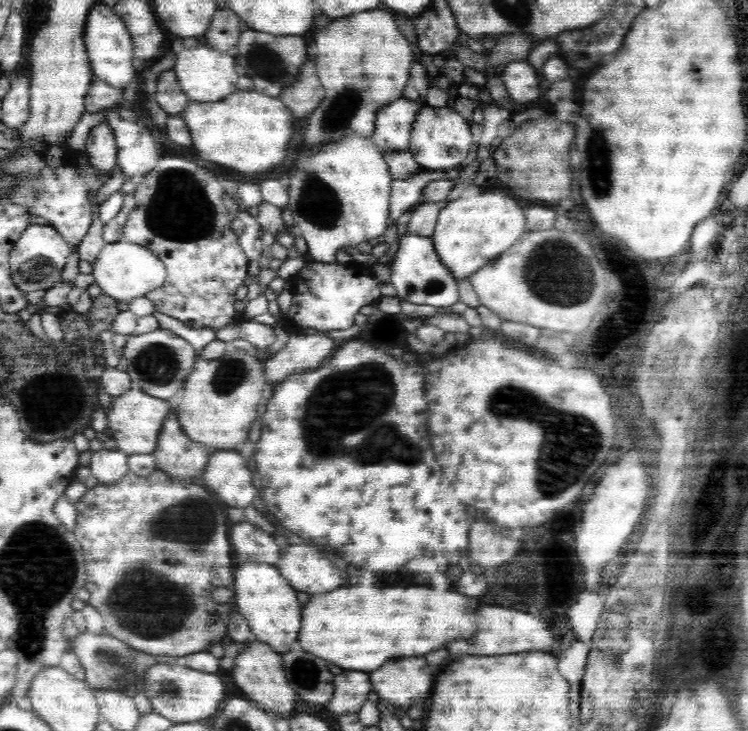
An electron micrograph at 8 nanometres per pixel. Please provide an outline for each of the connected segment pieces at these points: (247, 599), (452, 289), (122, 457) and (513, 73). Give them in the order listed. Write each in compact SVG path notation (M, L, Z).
M258 561L235 562L235 575L232 590L235 597L232 599L232 609L245 616L252 632L252 638L262 641L275 651L282 653L288 649L290 644L296 642L296 634L300 632L302 624L302 604L296 598L297 590L289 584L288 580L273 564L260 563Z
M406 231L398 239L398 250L392 260L391 280L397 292L397 297L402 301L412 304L426 304L437 308L450 307L459 302L459 289L456 277L446 265L440 261L432 237L418 235Z
M100 449L92 454L90 469L99 484L116 484L129 472L128 457L120 449Z
M515 61L504 64L505 69L500 77L504 86L516 104L522 106L541 96L537 70L527 61Z

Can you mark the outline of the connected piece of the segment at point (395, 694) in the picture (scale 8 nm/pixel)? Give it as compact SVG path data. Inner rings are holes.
M400 658L398 662L386 662L382 668L370 672L370 680L374 688L378 690L376 693L379 695L379 699L392 700L396 706L412 706L406 702L410 698L416 698L418 694L430 696L430 690L434 684L434 676L424 658Z

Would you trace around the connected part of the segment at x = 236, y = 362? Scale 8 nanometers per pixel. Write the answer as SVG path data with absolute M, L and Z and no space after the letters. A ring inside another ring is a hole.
M242 349L228 351L217 359L198 358L179 391L182 400L176 415L182 430L194 442L212 448L234 448L246 442L258 418L258 406L264 402L264 374L263 361Z

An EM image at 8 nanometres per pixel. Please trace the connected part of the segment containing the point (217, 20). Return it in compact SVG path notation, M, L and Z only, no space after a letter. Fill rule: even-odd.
M229 8L218 9L212 16L210 28L204 34L204 40L213 50L226 52L238 44L238 36L242 33L242 21Z

